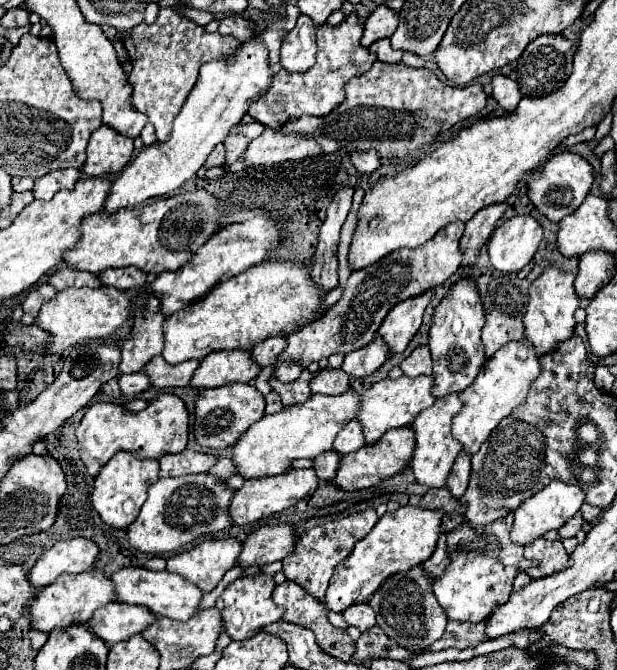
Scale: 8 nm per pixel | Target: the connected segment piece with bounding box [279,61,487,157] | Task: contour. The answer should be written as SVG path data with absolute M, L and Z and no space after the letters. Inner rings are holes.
M375 61L361 77L351 79L345 85L345 93L347 99L329 117L301 117L279 131L313 133L313 137L321 139L325 153L337 149L375 149L381 157L403 157L409 151L417 151L431 143L441 131L477 115L487 103L481 83L457 87L439 81L429 69L413 69L405 63L389 65L381 61Z

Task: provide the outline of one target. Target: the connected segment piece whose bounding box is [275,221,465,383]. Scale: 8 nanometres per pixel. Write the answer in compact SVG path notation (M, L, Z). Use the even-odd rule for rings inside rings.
M457 221L453 225L447 225L447 229L441 229L441 233L437 233L437 237L433 237L433 241L427 241L421 249L399 249L367 269L353 271L347 279L341 299L329 311L325 311L321 319L315 319L311 325L305 325L287 337L289 345L285 353L281 353L281 357L277 359L279 367L275 369L275 377L281 383L291 383L299 377L299 373L305 367L309 367L309 363L329 357L333 353L345 355L371 343L385 315L397 303L417 297L445 283L459 269L461 263L459 239L463 227L465 225Z

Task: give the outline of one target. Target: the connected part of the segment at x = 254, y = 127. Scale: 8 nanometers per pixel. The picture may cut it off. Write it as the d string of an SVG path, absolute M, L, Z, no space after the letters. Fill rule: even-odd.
M253 121L251 125L241 125L241 123L239 123L233 131L235 131L235 133L241 133L241 135L245 135L245 137L249 137L249 139L255 139L255 137L259 137L259 135L263 133L261 125L257 125L255 121Z

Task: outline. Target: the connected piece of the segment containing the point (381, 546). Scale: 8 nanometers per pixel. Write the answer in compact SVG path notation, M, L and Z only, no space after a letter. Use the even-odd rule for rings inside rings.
M401 507L395 513L385 513L375 529L371 529L371 533L353 547L351 555L337 565L325 593L327 607L335 613L343 613L351 605L367 603L387 577L413 569L431 557L439 539L439 529L441 513L429 513L421 507Z

